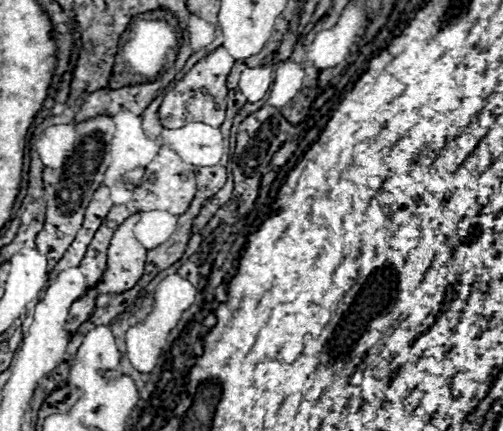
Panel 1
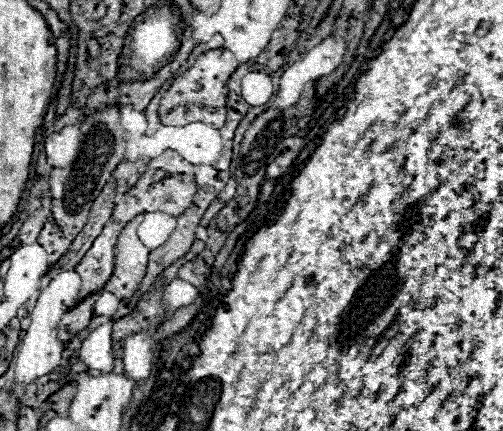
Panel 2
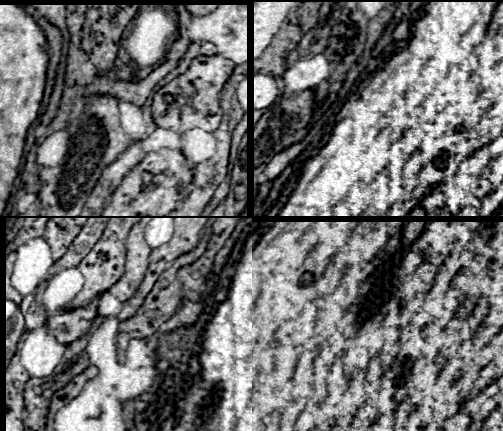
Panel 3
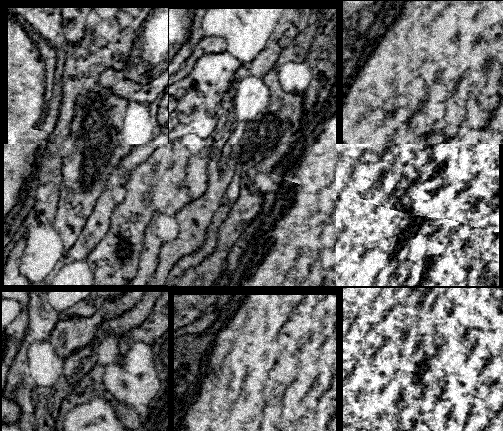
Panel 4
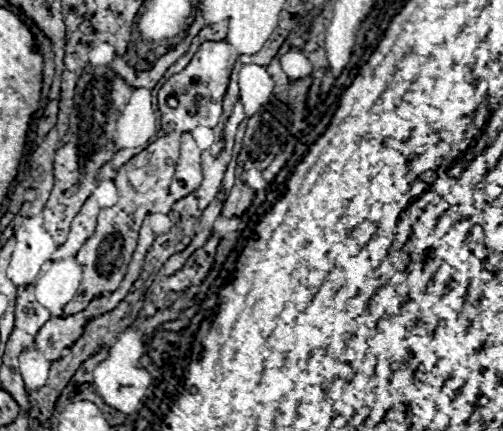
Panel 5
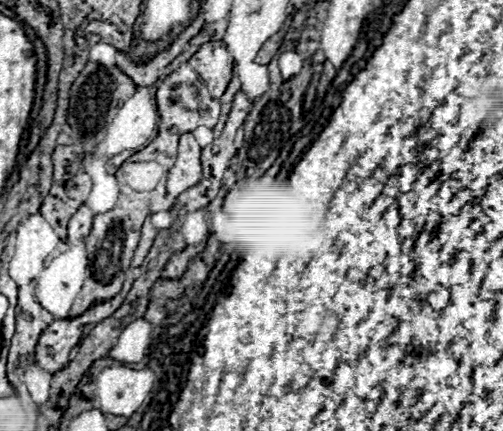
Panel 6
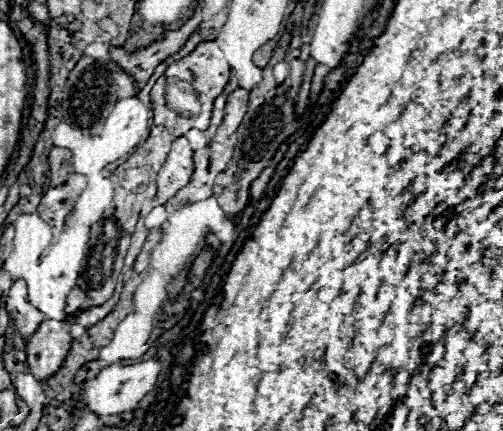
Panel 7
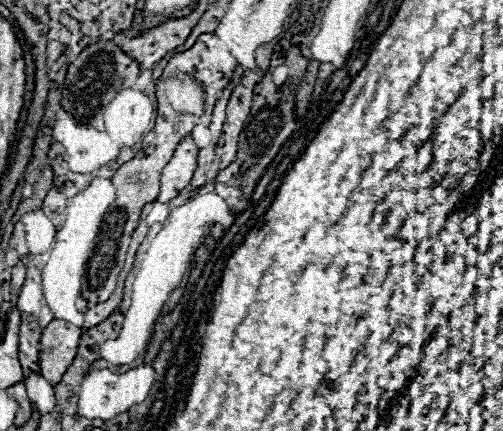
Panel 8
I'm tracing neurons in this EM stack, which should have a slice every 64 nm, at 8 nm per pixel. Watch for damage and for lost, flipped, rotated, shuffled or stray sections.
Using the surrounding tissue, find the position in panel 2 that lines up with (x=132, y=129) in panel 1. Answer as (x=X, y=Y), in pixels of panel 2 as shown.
(x=136, y=130)

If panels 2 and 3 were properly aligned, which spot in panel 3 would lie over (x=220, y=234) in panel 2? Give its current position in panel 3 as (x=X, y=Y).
(x=222, y=234)

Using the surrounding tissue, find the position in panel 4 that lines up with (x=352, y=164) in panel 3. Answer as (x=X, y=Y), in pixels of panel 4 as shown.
(x=342, y=162)

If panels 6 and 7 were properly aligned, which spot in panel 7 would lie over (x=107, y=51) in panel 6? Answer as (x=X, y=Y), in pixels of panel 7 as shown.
(x=102, y=51)

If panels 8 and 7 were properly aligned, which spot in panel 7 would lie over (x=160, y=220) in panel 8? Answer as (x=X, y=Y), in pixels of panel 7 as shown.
(x=158, y=224)

